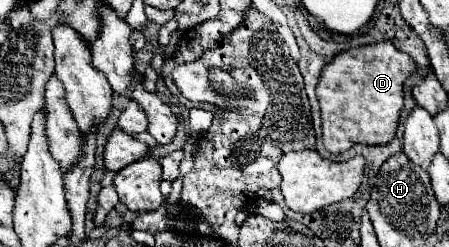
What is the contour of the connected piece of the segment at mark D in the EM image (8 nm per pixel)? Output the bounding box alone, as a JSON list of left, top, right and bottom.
[317,41,417,155]

